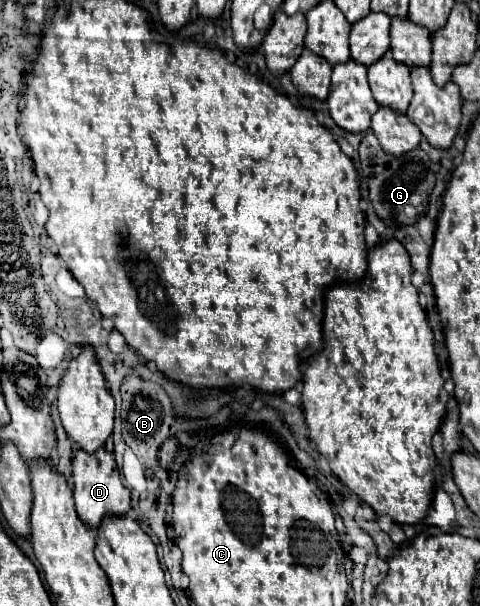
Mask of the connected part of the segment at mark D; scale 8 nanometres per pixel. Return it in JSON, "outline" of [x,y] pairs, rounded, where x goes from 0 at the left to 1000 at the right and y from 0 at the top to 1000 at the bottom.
{"outline":[[[221,741],[200,744],[196,751],[179,751],[179,744],[163,744],[154,754],[154,823],[158,823],[158,843],[163,853],[179,863],[188,873],[204,873],[221,850],[263,850],[271,843],[271,810],[254,800],[238,751]]]}

